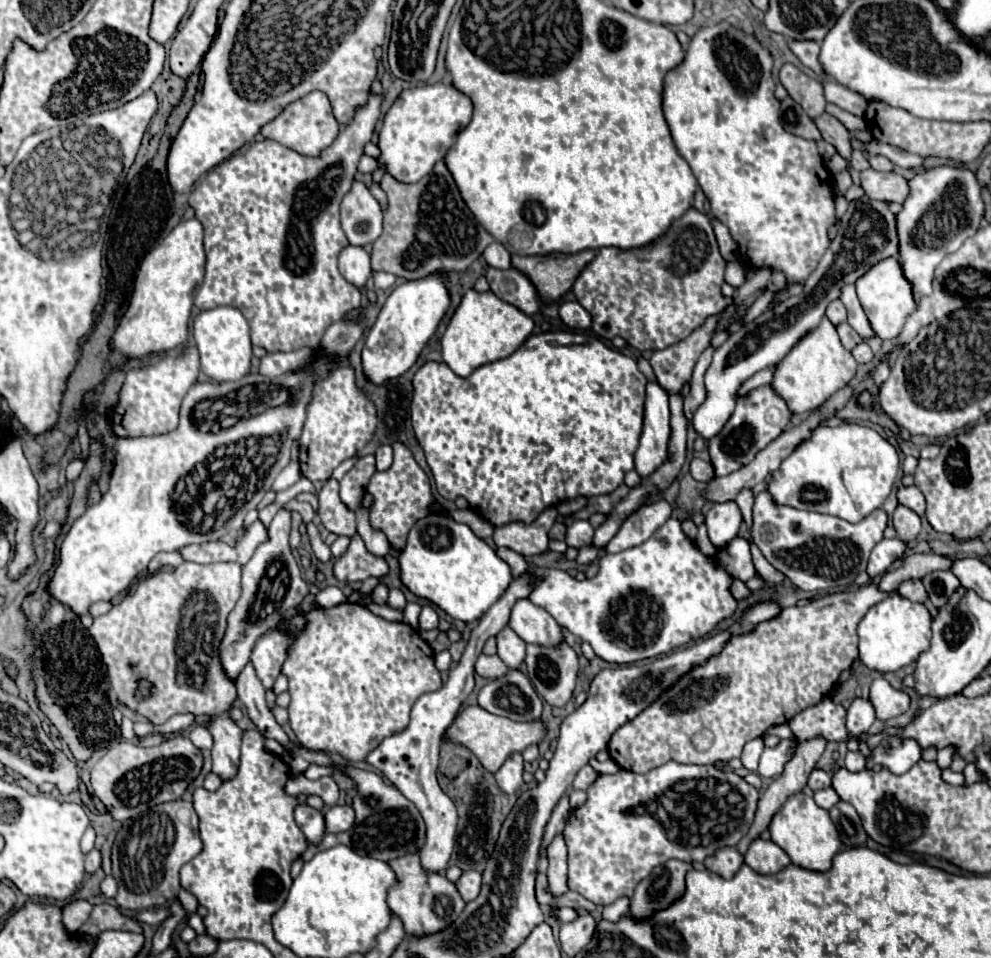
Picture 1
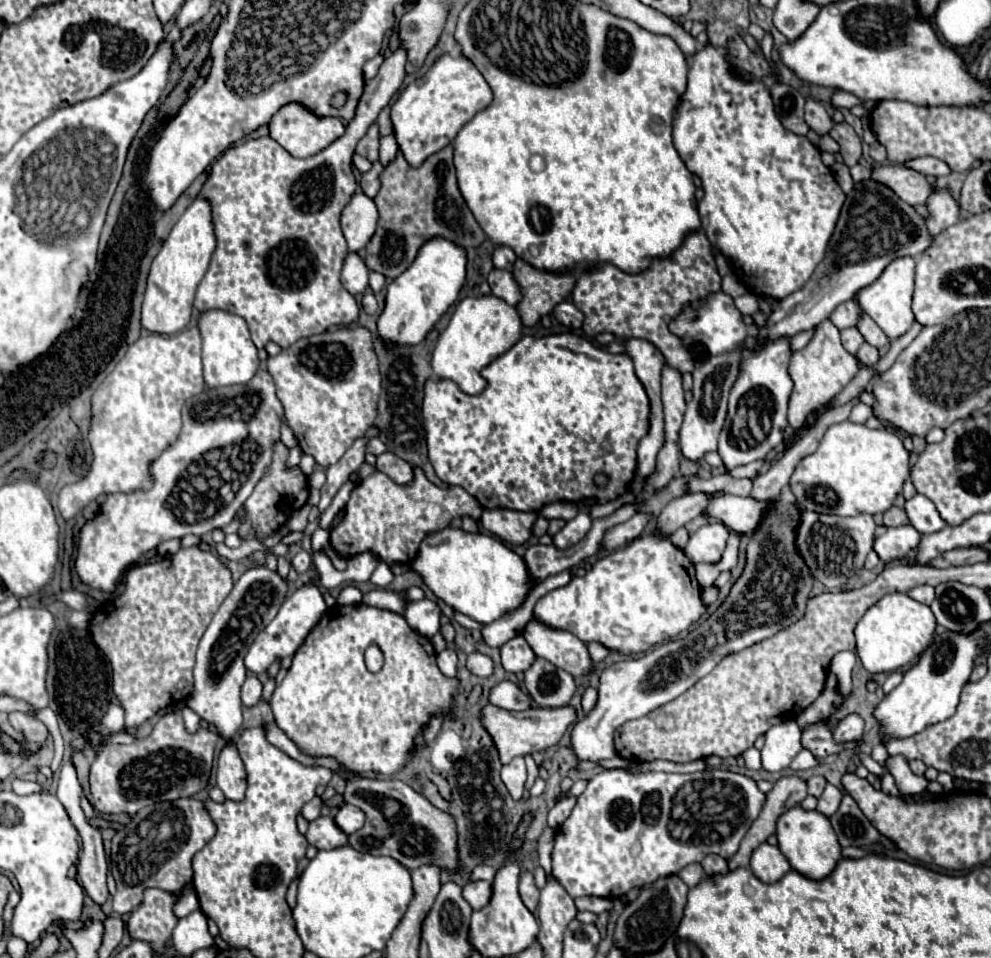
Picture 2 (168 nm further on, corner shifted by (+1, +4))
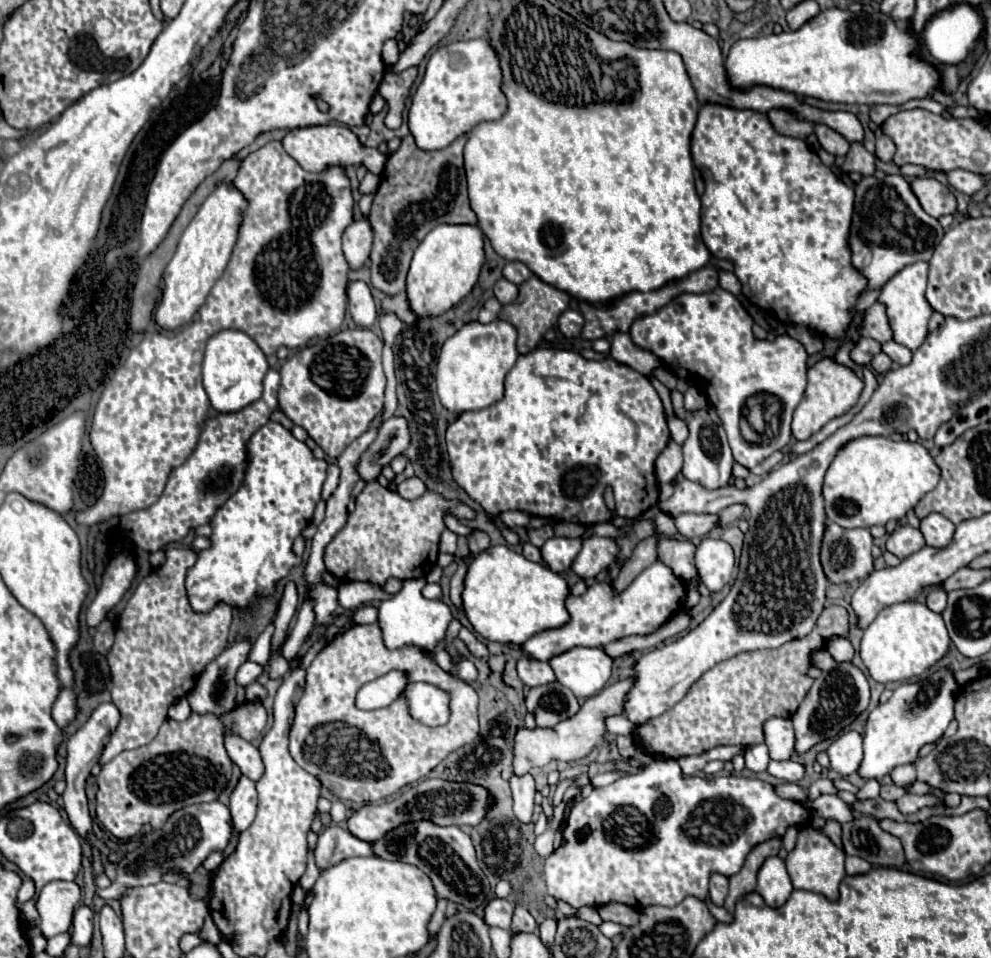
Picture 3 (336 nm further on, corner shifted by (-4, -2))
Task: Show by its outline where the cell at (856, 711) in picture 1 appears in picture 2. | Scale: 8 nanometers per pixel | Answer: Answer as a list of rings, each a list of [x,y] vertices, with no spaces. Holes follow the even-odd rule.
[[[849,714],[833,728],[833,740],[837,744],[843,742],[857,742],[863,736],[863,720],[857,714]]]

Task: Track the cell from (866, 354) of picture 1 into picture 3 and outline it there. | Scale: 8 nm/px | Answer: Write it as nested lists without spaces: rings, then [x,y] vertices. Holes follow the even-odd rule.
[[[880,352],[880,354],[876,354],[876,356],[872,358],[872,368],[874,368],[874,372],[878,372],[878,374],[886,374],[886,372],[892,368],[892,360],[890,360],[884,352]]]

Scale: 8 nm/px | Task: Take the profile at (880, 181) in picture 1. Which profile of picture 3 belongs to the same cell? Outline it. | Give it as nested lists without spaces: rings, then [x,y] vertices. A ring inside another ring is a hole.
[[[914,178],[910,182],[912,192],[916,194],[920,206],[934,218],[944,214],[952,214],[956,210],[956,198],[948,190],[948,186],[940,184],[936,178]]]

